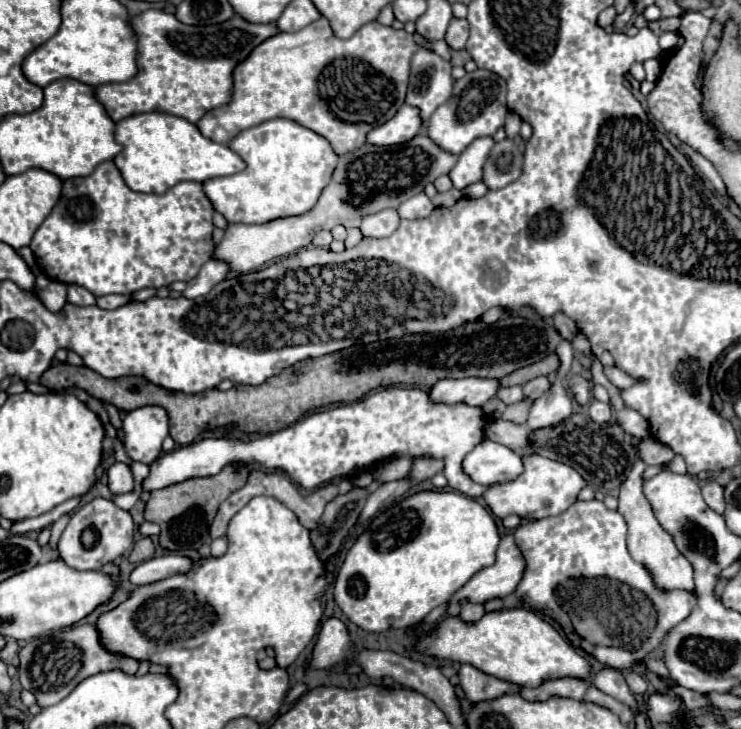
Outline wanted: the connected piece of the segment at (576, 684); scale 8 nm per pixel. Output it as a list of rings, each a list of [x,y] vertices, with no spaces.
[[[556,679],[556,681],[546,681],[544,685],[540,685],[538,689],[528,689],[528,687],[520,687],[518,693],[520,697],[524,697],[526,701],[546,701],[550,697],[566,697],[566,699],[582,699],[586,689],[588,689],[588,681],[582,679]]]

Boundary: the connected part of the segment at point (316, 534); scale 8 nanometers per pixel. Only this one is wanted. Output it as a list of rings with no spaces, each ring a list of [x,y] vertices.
[[[356,487],[348,495],[340,495],[326,505],[318,529],[310,531],[310,541],[322,563],[326,563],[340,551],[342,541],[354,527],[366,499],[368,495],[364,493],[364,489]]]

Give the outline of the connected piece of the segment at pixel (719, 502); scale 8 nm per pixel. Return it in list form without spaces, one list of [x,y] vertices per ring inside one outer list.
[[[706,481],[702,487],[702,497],[710,509],[716,513],[724,513],[724,487],[716,481]]]

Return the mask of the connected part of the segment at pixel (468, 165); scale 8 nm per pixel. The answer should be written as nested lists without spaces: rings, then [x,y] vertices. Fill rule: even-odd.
[[[480,137],[466,147],[466,151],[458,157],[458,163],[450,171],[450,179],[456,189],[462,191],[472,183],[482,181],[482,167],[492,147],[494,147],[492,137]]]

